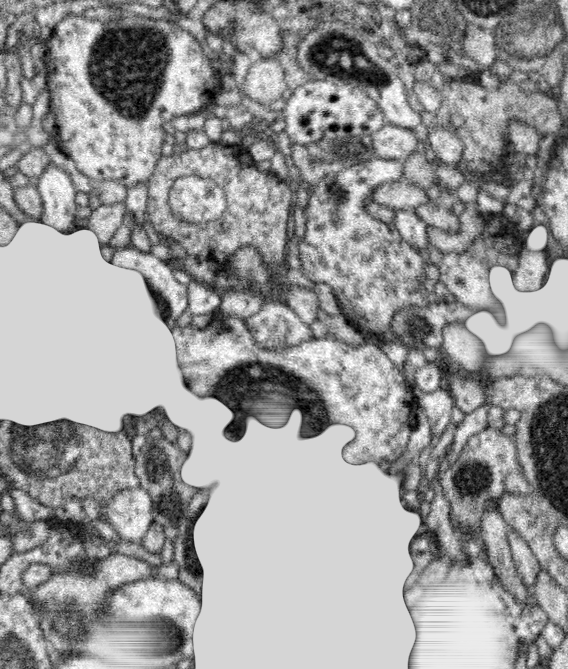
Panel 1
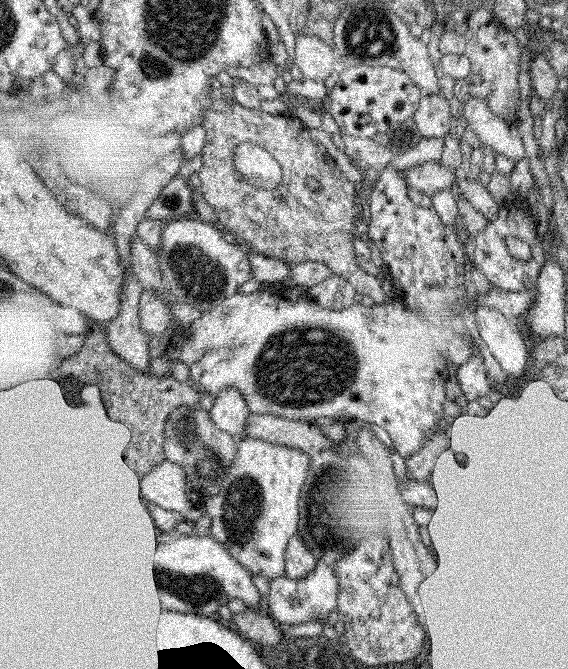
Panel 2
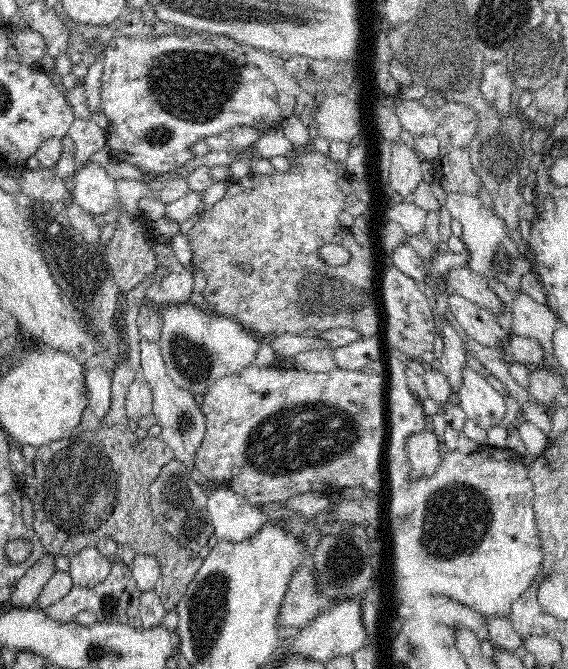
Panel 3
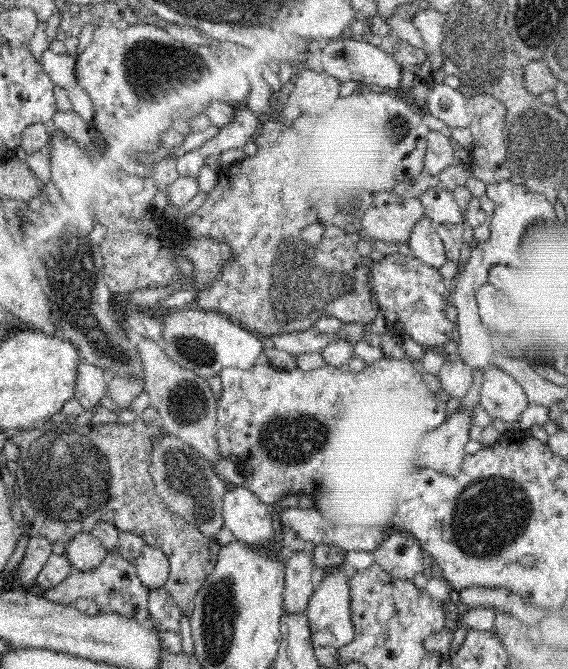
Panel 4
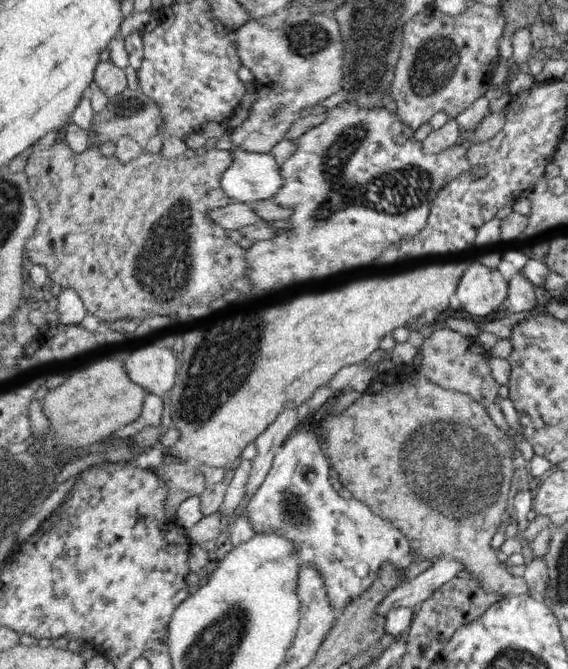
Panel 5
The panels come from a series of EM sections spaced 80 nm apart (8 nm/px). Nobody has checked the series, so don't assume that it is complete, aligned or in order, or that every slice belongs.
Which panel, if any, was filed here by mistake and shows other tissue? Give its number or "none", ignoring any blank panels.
5

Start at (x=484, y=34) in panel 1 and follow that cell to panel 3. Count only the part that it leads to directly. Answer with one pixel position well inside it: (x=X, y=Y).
(x=497, y=84)

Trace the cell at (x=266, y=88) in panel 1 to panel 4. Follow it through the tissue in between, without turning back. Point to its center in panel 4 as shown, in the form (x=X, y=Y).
(x=316, y=93)

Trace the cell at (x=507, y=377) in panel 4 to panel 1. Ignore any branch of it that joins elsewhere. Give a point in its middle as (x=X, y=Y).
(x=462, y=343)

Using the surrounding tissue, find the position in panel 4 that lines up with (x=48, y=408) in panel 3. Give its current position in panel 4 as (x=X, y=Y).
(x=22, y=394)

